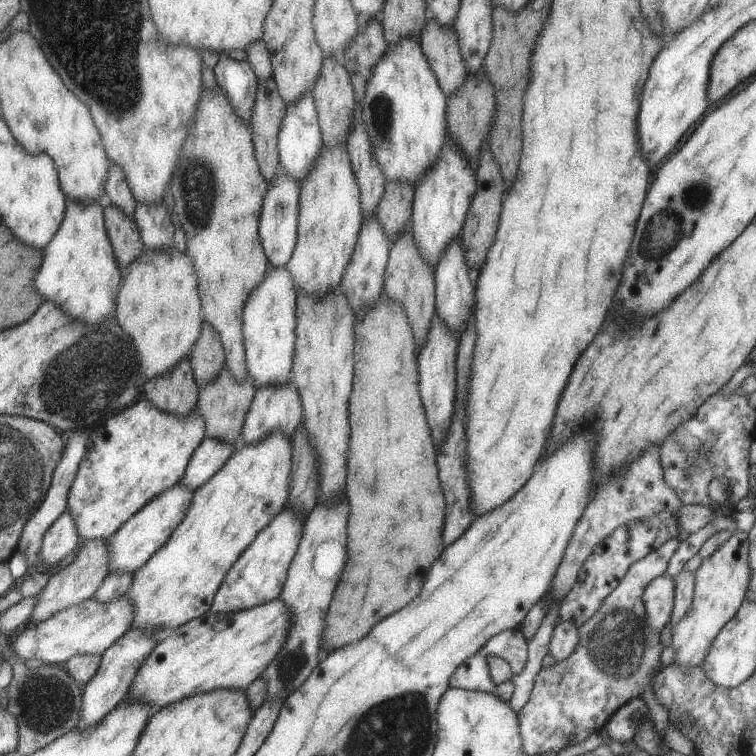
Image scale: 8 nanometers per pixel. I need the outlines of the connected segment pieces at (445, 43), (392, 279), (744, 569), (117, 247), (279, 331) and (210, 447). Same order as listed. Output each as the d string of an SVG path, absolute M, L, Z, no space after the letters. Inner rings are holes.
M428 9L426 14L417 40L439 88L448 97L465 82L465 64L452 26L439 26Z
M405 228L397 240L393 240L391 248L388 248L388 258L383 276L383 291L389 300L401 304L405 310L411 326L415 348L421 350L421 344L425 344L425 336L429 330L429 324L435 314L434 309L434 267L429 266L421 254L417 252L417 244L413 240L411 228Z
M734 530L727 540L720 544L713 554L702 560L694 572L691 608L685 616L671 628L671 648L673 660L679 666L700 666L709 652L709 646L721 627L733 618L737 608L746 598L749 582L749 542L748 534Z
M113 204L103 209L106 235L112 246L113 254L121 269L127 268L145 249L137 232L134 216L123 214Z
M269 266L263 280L249 292L241 310L246 371L256 388L277 386L289 381L295 346L294 282L285 266Z
M204 436L190 456L180 480L181 484L193 491L199 488L225 464L233 450L233 444Z

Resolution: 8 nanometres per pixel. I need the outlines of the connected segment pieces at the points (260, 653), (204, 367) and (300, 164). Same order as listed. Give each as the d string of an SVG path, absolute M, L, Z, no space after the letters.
M279 597L239 612L217 614L207 611L204 615L174 628L169 636L155 644L145 662L139 666L133 684L129 686L128 696L133 702L145 702L153 709L159 709L181 698L211 692L217 688L244 690L250 682L262 676L263 670L277 656L277 652L281 652L281 646L285 644L289 632L289 624L289 608Z
M201 324L201 332L188 354L188 360L198 387L207 384L221 372L225 360L224 350L217 331L209 324Z
M309 90L297 102L285 106L285 114L281 116L281 124L279 124L279 132L277 132L279 164L289 174L289 178L293 178L295 182L299 183L307 176L309 168L317 160L317 156L321 152L321 146L323 146L323 141L318 125L316 108L311 90Z

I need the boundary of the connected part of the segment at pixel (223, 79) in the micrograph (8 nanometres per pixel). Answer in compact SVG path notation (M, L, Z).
M221 55L212 71L218 89L225 94L233 112L249 123L258 82L249 63Z

